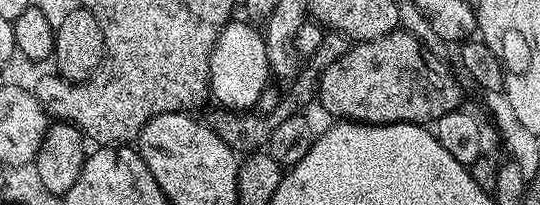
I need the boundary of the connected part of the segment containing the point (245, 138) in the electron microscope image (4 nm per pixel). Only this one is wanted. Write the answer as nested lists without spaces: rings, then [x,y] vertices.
[[[329,31],[325,34],[325,42],[318,47],[315,56],[309,65],[298,72],[295,80],[288,87],[289,94],[282,96],[278,100],[275,108],[268,110],[264,115],[257,111],[234,111],[232,109],[214,108],[214,113],[207,117],[207,124],[213,129],[215,135],[219,137],[238,155],[252,155],[258,151],[264,150],[268,146],[271,139],[271,131],[275,131],[275,127],[279,127],[279,123],[283,123],[283,119],[291,119],[298,116],[309,104],[314,104],[317,87],[321,79],[321,71],[328,67],[331,63],[339,60],[345,52],[351,47],[351,42],[346,33]]]

